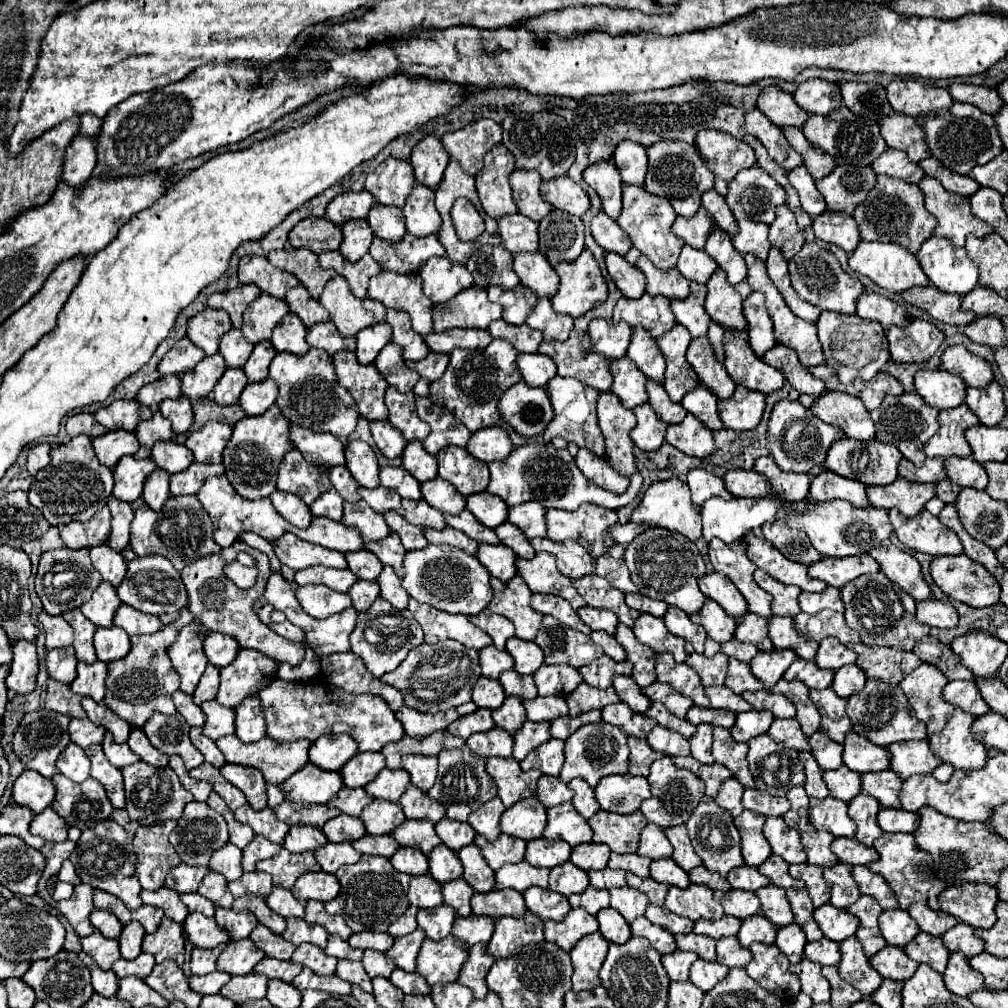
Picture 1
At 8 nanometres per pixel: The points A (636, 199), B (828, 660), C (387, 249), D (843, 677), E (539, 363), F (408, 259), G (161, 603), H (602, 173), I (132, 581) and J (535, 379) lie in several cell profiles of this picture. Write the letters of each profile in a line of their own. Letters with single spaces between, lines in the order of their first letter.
A
B
C F
D
E J
G I
H

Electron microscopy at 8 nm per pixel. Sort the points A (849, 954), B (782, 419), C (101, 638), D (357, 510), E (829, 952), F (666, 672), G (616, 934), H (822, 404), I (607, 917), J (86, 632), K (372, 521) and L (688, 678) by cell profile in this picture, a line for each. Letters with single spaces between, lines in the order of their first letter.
A
B
C
D K
E
F L
G I
H
J

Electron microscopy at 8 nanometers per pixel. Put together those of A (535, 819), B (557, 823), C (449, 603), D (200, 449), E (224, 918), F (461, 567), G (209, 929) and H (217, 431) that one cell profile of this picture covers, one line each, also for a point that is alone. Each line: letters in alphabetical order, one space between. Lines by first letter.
A
B
C F
D H
E
G

